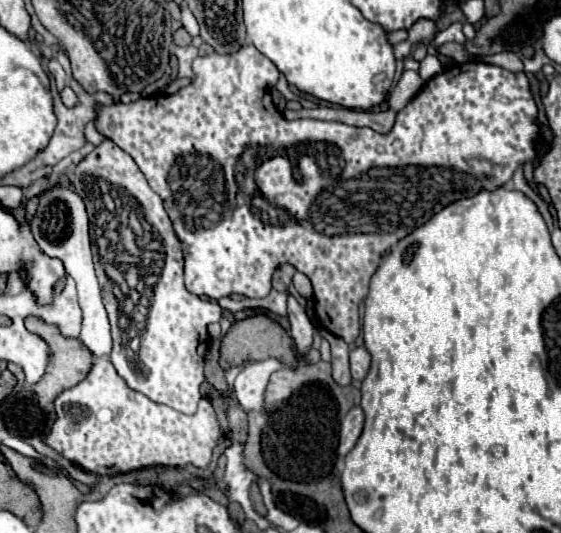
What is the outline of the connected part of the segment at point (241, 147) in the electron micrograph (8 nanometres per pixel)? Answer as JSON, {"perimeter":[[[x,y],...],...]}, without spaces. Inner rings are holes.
{"perimeter":[[[243,45],[239,51],[229,53],[229,55],[217,55],[211,53],[207,57],[197,57],[197,75],[195,81],[181,91],[170,95],[157,95],[152,97],[140,97],[137,101],[125,105],[125,103],[115,103],[109,107],[99,107],[97,111],[97,129],[103,133],[107,139],[115,141],[123,151],[127,151],[139,169],[143,171],[145,179],[149,181],[151,189],[163,199],[165,211],[169,213],[175,233],[183,245],[183,255],[185,255],[185,287],[195,293],[195,295],[207,295],[211,299],[221,299],[229,297],[233,293],[237,295],[247,295],[247,297],[265,297],[271,291],[271,277],[275,273],[277,265],[291,263],[297,271],[305,273],[313,287],[313,299],[315,299],[315,313],[323,327],[331,331],[333,335],[347,339],[351,345],[357,335],[359,335],[359,303],[365,299],[367,289],[369,289],[369,279],[375,273],[381,255],[391,249],[399,239],[409,235],[415,227],[423,225],[431,215],[439,213],[447,203],[459,201],[461,197],[471,197],[483,187],[499,187],[505,185],[517,167],[523,163],[533,163],[539,157],[539,143],[543,141],[541,125],[537,123],[539,109],[535,103],[535,97],[529,87],[529,77],[519,71],[507,71],[497,65],[489,65],[483,61],[467,61],[455,67],[445,69],[443,73],[435,75],[421,87],[417,97],[407,103],[395,119],[395,125],[389,133],[381,135],[369,127],[353,127],[337,121],[315,121],[315,119],[297,119],[297,121],[287,121],[275,107],[273,97],[269,89],[277,83],[279,79],[279,69],[269,61],[263,53],[259,53],[253,45]],[[251,179],[255,181],[255,199],[253,195],[247,195],[245,191],[245,181]]]}

